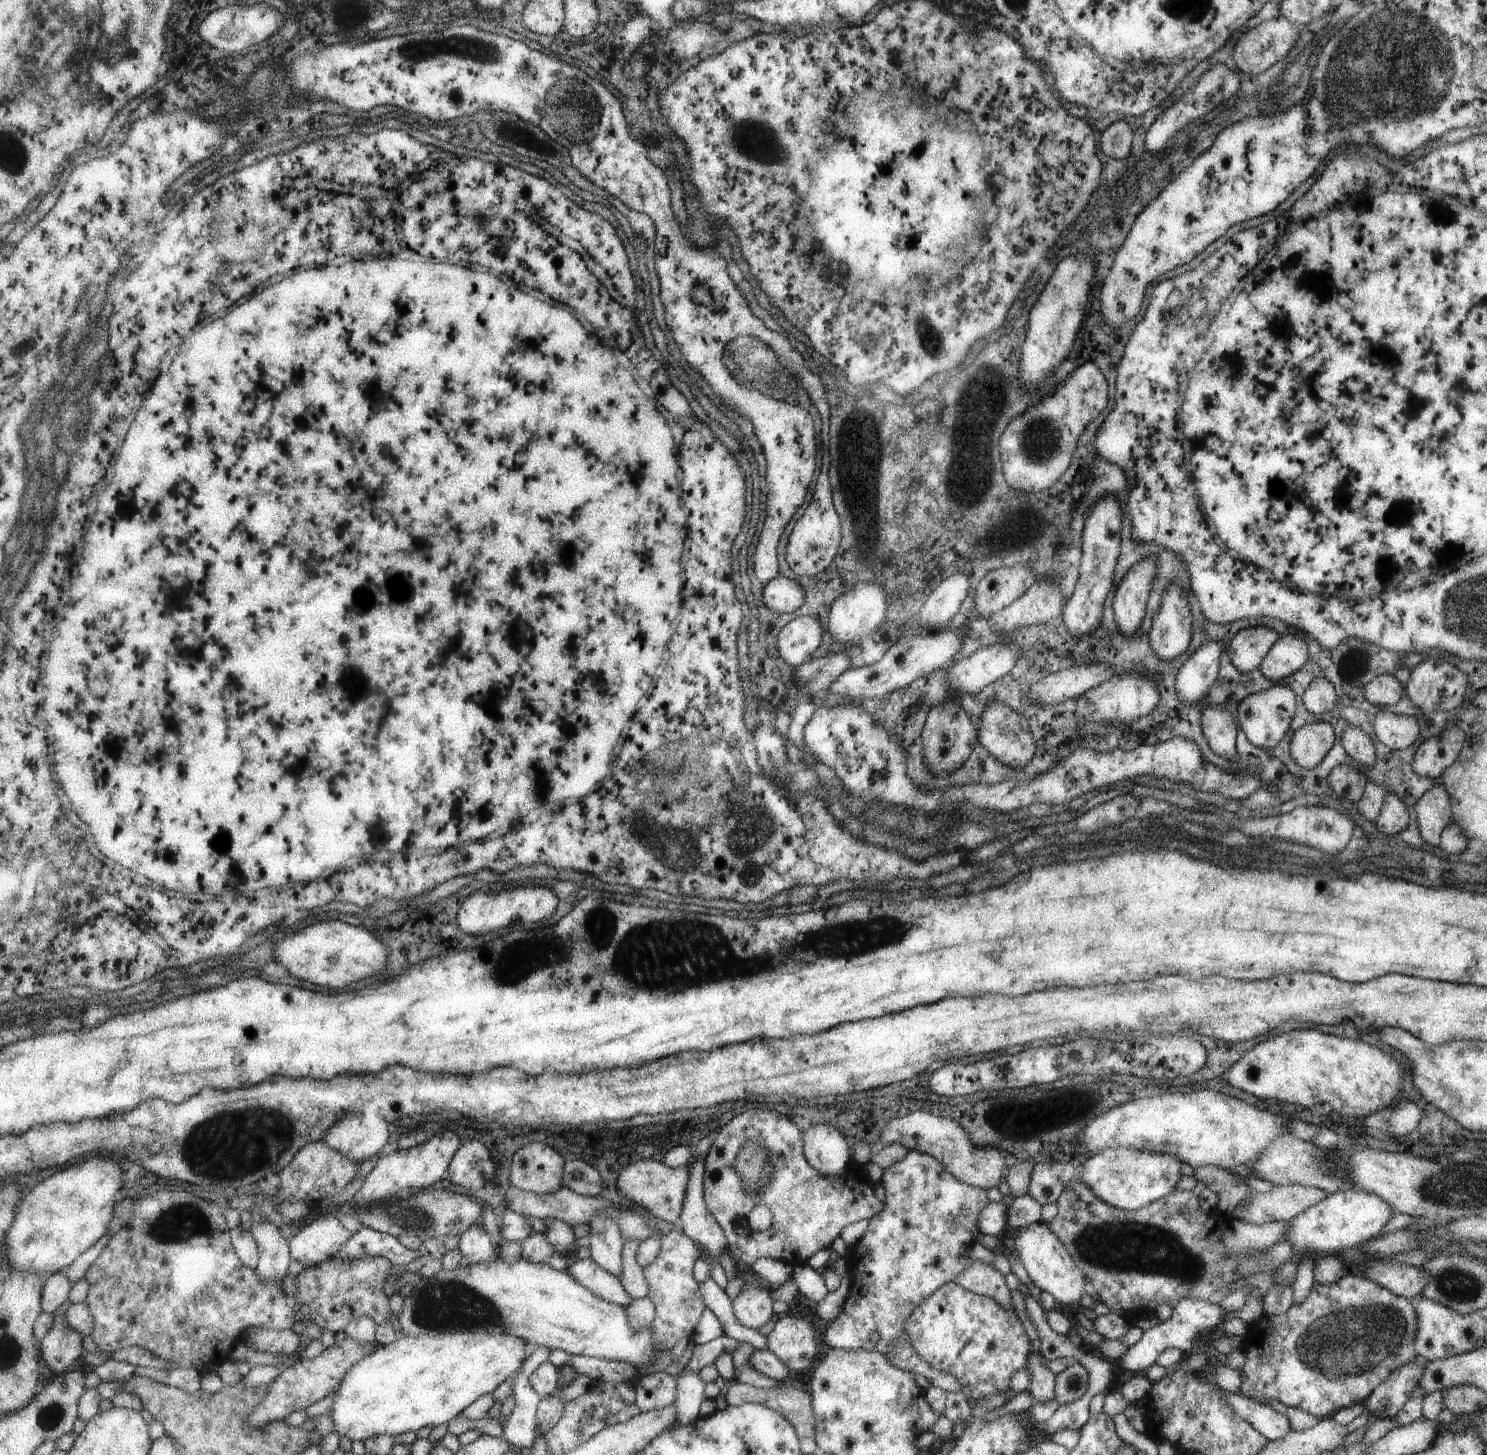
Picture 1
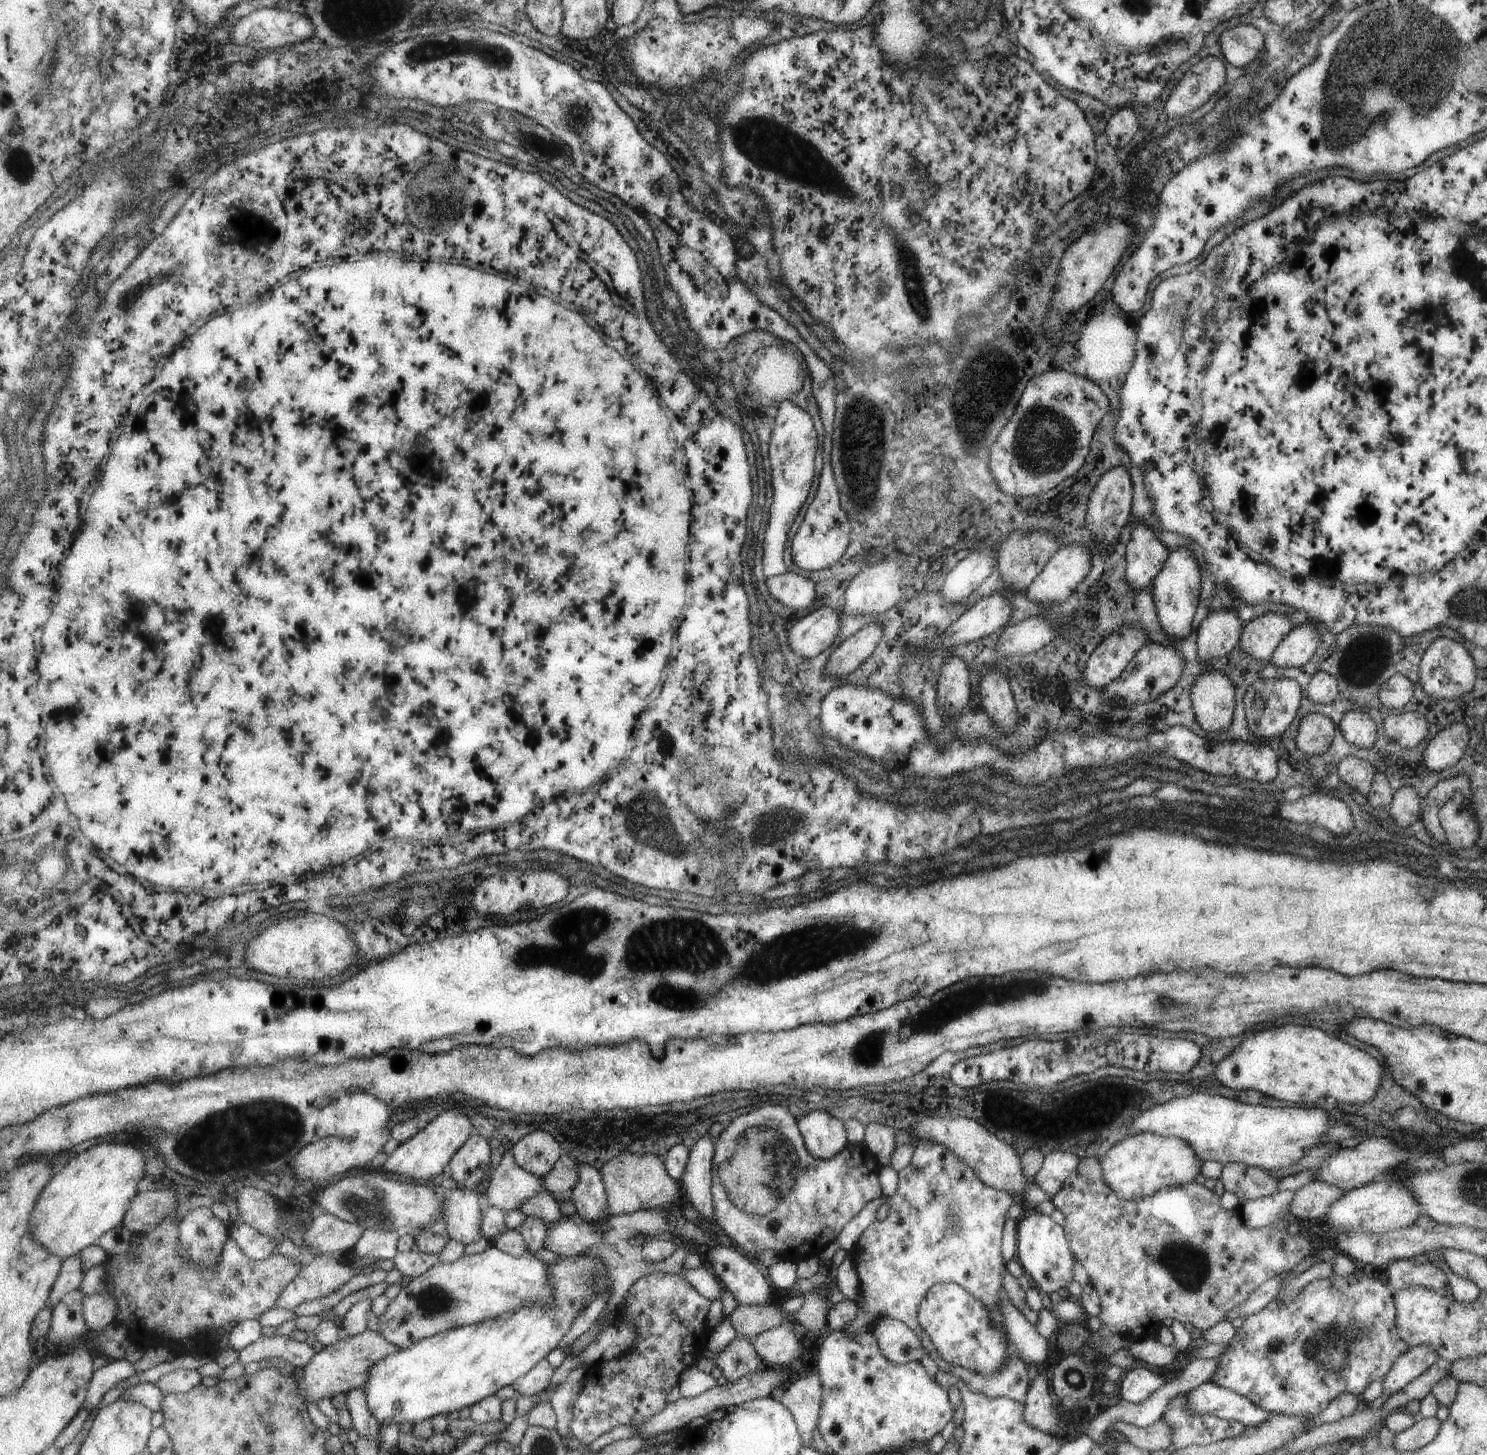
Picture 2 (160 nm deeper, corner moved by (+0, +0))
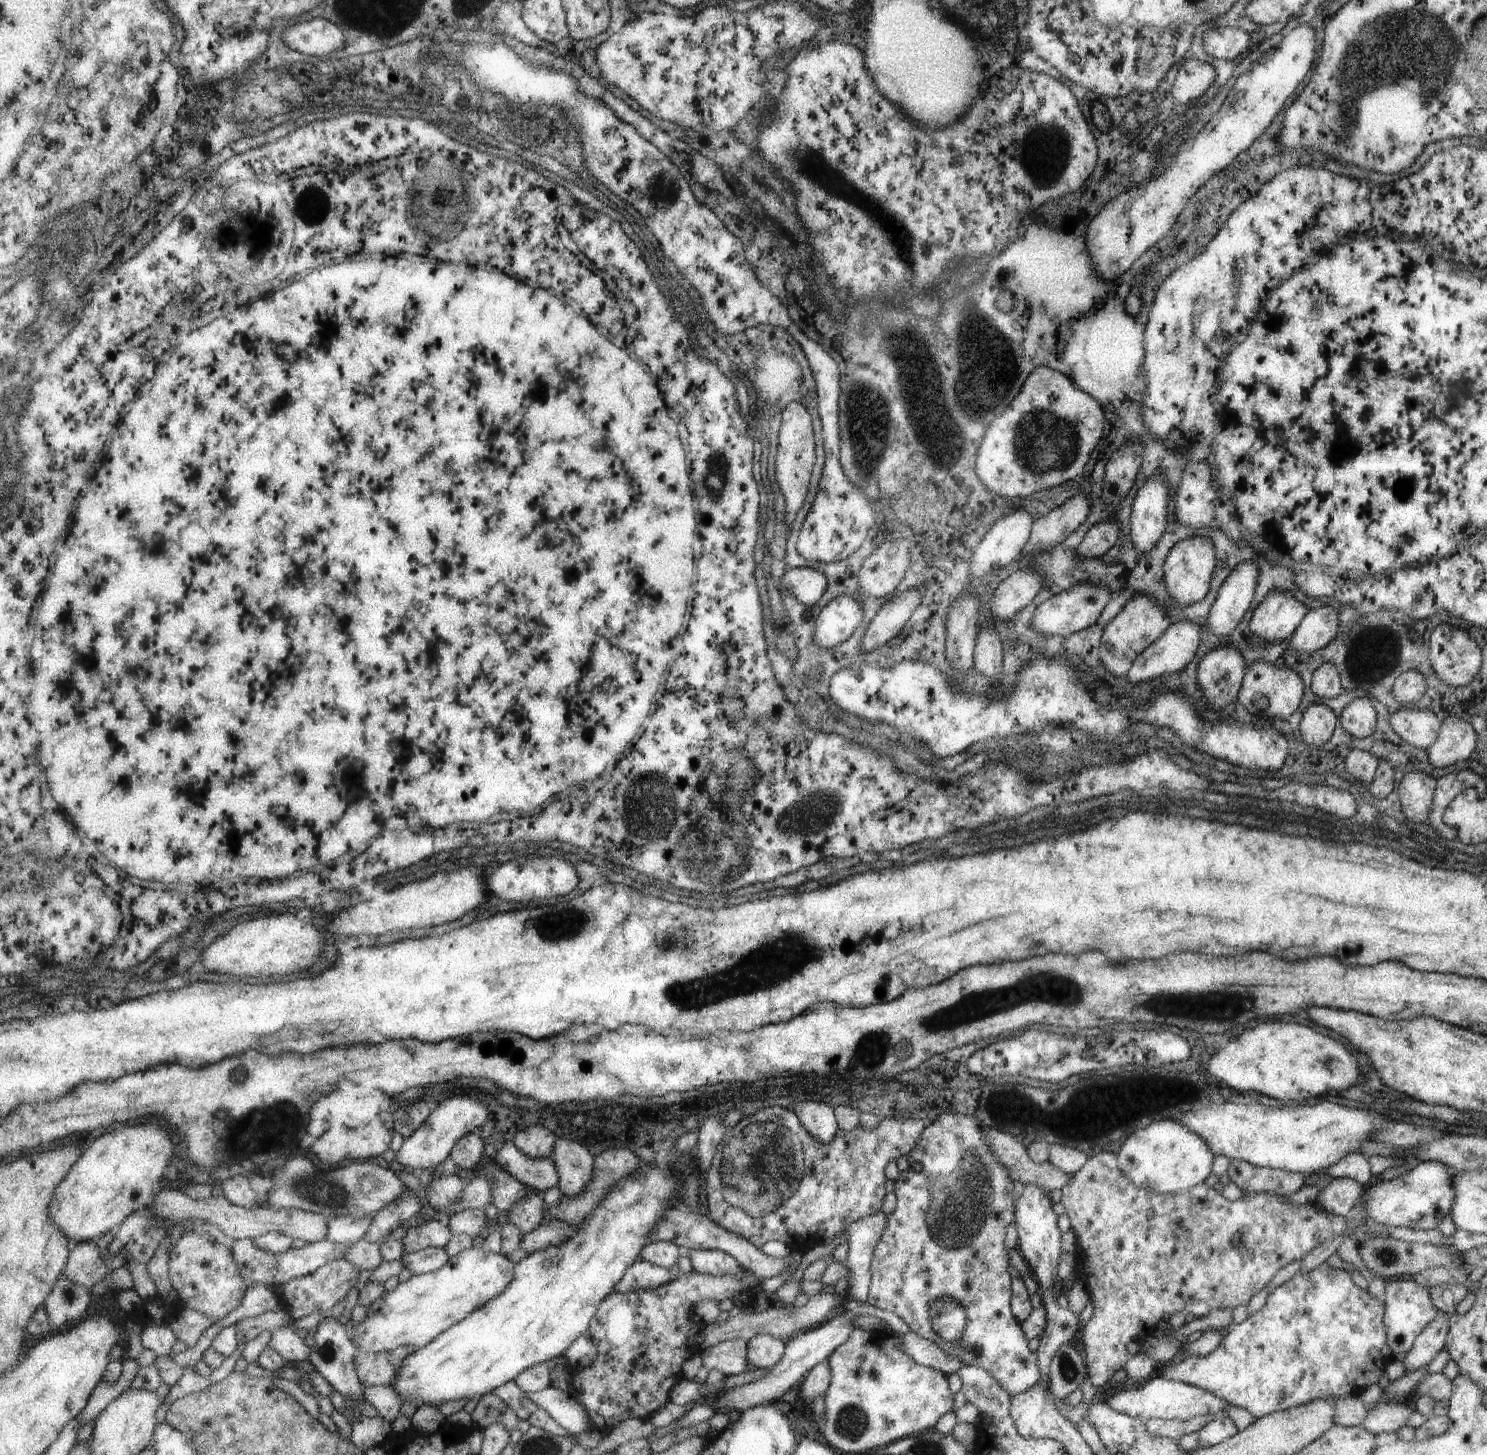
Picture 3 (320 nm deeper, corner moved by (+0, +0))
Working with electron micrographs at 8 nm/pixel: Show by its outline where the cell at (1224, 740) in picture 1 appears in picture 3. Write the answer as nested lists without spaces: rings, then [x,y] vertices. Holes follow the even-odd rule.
[[[1227,641],[1219,642],[1200,658],[1196,668],[1196,681],[1209,706],[1219,710],[1236,700],[1244,666],[1239,651],[1233,649]]]

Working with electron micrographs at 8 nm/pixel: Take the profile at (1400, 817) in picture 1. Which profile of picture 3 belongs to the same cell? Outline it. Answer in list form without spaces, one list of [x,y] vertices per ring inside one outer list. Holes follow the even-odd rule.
[[[1409,771],[1398,784],[1400,807],[1407,820],[1426,822],[1431,808],[1436,779],[1428,774]]]

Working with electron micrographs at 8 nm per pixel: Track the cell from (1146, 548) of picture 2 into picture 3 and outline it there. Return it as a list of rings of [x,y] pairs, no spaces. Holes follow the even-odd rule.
[[[1159,473],[1150,476],[1138,488],[1130,514],[1130,539],[1138,552],[1155,546],[1165,526],[1167,494],[1165,481]]]

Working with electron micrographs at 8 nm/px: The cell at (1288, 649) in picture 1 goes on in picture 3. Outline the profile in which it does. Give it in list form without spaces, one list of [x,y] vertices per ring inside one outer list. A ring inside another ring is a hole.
[[[1318,606],[1305,613],[1293,634],[1286,640],[1287,644],[1295,651],[1309,654],[1324,648],[1333,640],[1335,634],[1341,632],[1337,629],[1338,625],[1335,606]]]

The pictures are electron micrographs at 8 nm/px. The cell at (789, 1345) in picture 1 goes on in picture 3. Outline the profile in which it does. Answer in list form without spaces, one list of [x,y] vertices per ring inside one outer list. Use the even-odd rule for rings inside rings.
[[[758,1334],[746,1341],[746,1361],[749,1369],[770,1369],[782,1358],[783,1342],[769,1335]]]

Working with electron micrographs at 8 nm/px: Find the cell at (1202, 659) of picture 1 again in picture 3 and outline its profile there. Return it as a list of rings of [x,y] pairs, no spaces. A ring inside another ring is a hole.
[[[1249,559],[1233,567],[1226,579],[1221,583],[1215,600],[1208,610],[1206,626],[1226,642],[1230,632],[1239,622],[1251,600],[1257,578],[1257,563]]]

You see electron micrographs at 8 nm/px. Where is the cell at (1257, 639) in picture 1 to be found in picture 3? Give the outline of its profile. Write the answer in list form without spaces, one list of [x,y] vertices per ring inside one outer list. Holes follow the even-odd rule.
[[[1271,589],[1253,610],[1249,630],[1271,644],[1287,640],[1308,611],[1291,593]]]

